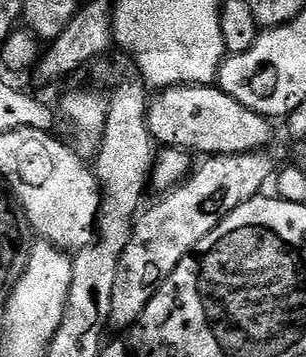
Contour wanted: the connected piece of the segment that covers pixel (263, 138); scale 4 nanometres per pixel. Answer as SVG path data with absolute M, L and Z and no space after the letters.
M218 85L164 87L156 95L147 109L147 124L156 144L163 147L182 147L210 157L263 151L271 143L272 120L233 101Z

